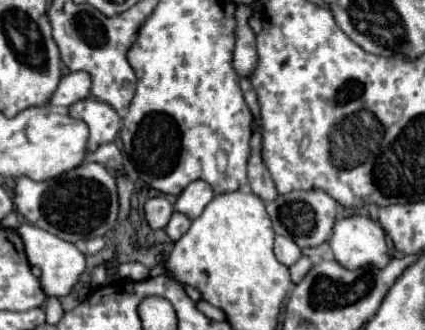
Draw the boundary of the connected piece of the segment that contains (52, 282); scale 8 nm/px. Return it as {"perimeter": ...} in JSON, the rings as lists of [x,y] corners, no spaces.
{"perimeter":[[[20,224],[16,228],[16,232],[20,234],[22,242],[24,242],[24,250],[26,250],[26,256],[28,256],[28,262],[32,266],[38,266],[42,270],[42,276],[40,276],[40,282],[42,282],[42,288],[48,296],[66,296],[74,290],[80,274],[84,272],[86,268],[86,258],[84,254],[70,242],[34,226],[34,224]]]}

